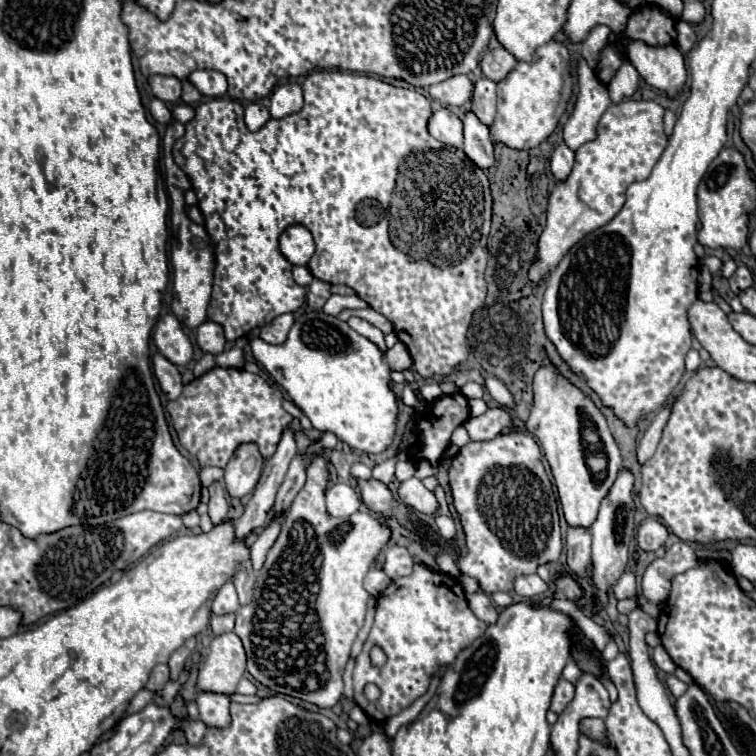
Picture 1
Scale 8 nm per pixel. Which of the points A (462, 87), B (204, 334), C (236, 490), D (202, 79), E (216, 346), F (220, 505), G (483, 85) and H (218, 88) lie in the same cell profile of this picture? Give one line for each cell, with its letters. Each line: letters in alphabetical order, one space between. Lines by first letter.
A
B E
C
D H
F
G

